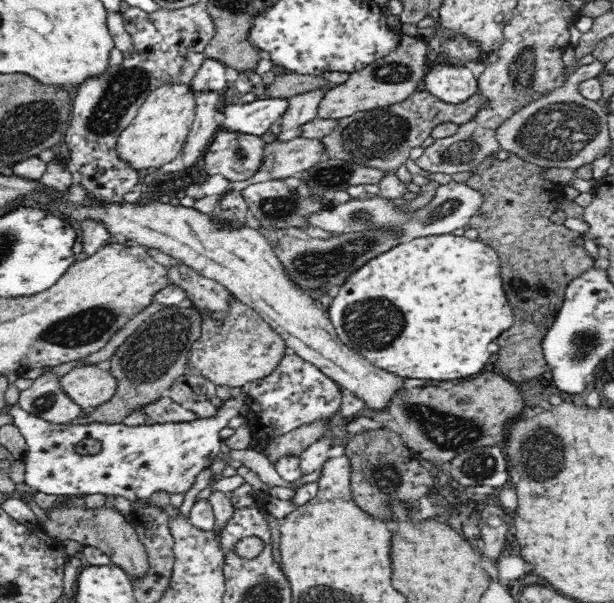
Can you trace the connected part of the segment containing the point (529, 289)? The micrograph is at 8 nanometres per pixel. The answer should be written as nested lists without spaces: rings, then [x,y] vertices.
[[[494,153],[488,155],[482,163],[478,163],[470,171],[473,174],[466,181],[468,186],[482,193],[484,200],[479,214],[473,216],[469,220],[469,224],[478,230],[478,240],[483,241],[498,253],[501,275],[504,277],[504,287],[506,287],[506,297],[514,307],[514,325],[494,341],[498,345],[498,353],[496,353],[498,373],[514,383],[528,383],[532,377],[538,377],[546,371],[546,363],[542,361],[543,336],[546,335],[547,328],[550,327],[551,321],[554,320],[555,313],[563,301],[567,285],[571,280],[577,279],[576,277],[595,265],[595,261],[583,246],[572,244],[582,235],[578,231],[571,231],[562,223],[554,223],[554,219],[550,219],[559,207],[559,203],[562,203],[564,199],[564,186],[562,183],[553,183],[542,179],[540,173],[545,169],[546,167],[524,161],[515,153],[509,153],[505,160],[498,160]]]

